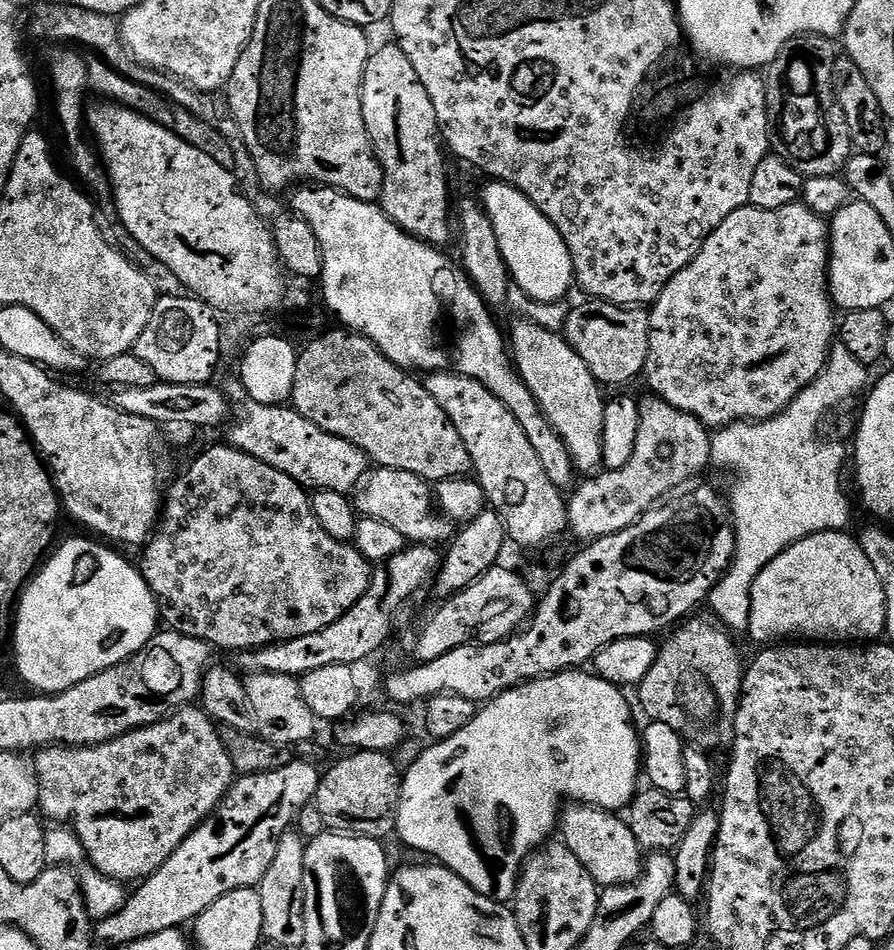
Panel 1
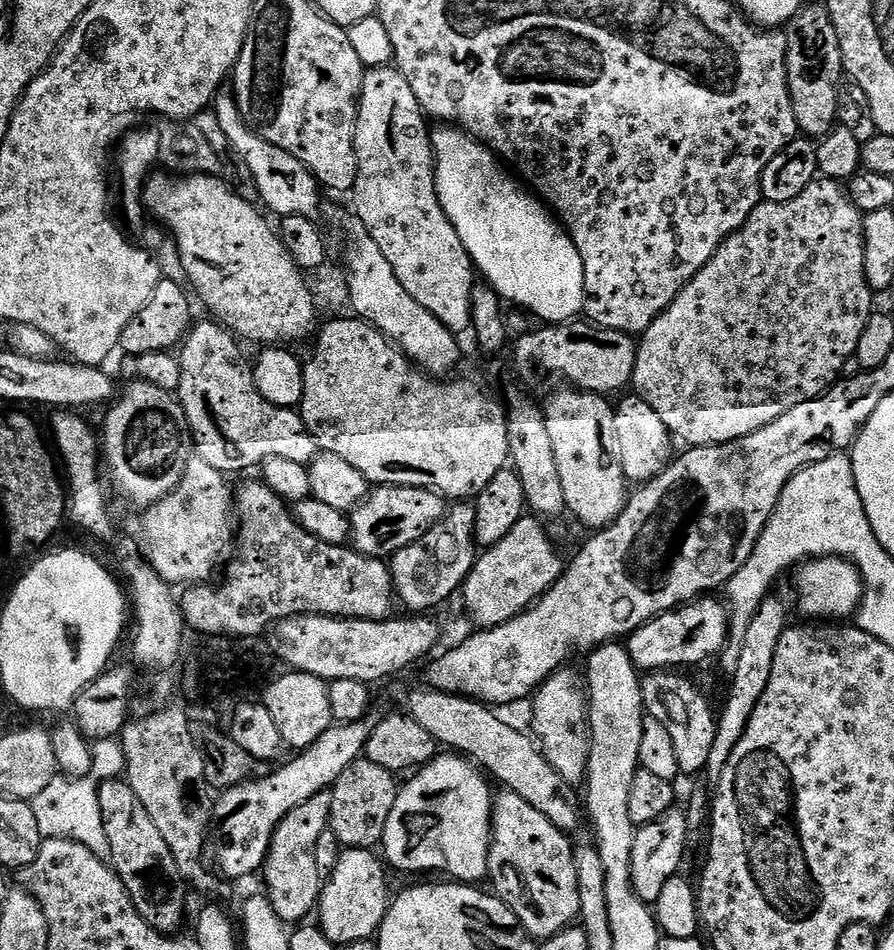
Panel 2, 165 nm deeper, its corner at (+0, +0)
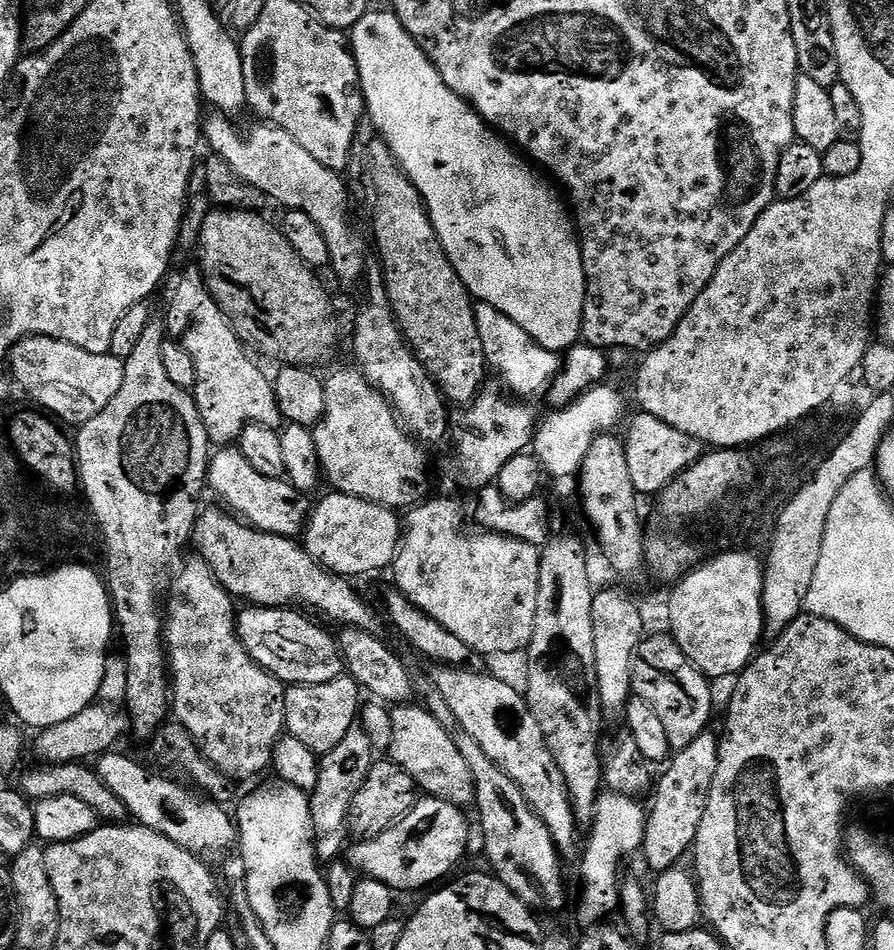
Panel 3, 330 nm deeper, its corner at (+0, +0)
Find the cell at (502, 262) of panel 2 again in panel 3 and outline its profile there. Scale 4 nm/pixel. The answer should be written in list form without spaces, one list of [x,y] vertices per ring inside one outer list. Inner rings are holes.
[[[369,10],[350,29],[350,47],[358,66],[360,88],[364,91],[367,119],[369,121],[372,119],[373,126],[380,131],[377,132],[379,139],[388,145],[396,163],[408,175],[411,184],[416,187],[416,193],[423,201],[424,210],[442,242],[442,250],[450,258],[458,278],[462,278],[462,282],[467,286],[468,295],[479,303],[494,306],[494,310],[502,310],[502,314],[514,318],[514,322],[518,322],[518,326],[522,326],[522,330],[526,330],[526,334],[530,334],[530,338],[534,338],[534,342],[538,342],[546,350],[557,354],[567,353],[568,349],[581,339],[580,324],[584,321],[586,285],[584,283],[584,259],[580,253],[580,237],[573,217],[570,215],[565,201],[558,195],[557,189],[505,137],[493,131],[468,101],[463,100],[458,94],[454,94],[454,90],[450,90],[450,86],[446,86],[446,82],[442,82],[442,74],[438,74],[438,70],[432,65],[428,55],[421,50],[416,39],[402,26],[395,11],[376,12],[376,10]]]

